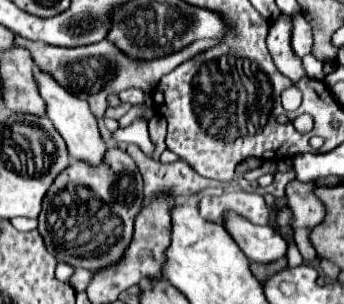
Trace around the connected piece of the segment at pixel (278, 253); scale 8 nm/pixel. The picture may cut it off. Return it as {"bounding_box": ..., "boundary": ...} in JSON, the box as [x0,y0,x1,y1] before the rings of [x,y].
{"bounding_box":[225,216,287,262],"boundary":[[[229,216],[225,230],[253,262],[271,262],[287,254],[287,242],[271,226],[255,226],[241,216]]]}

